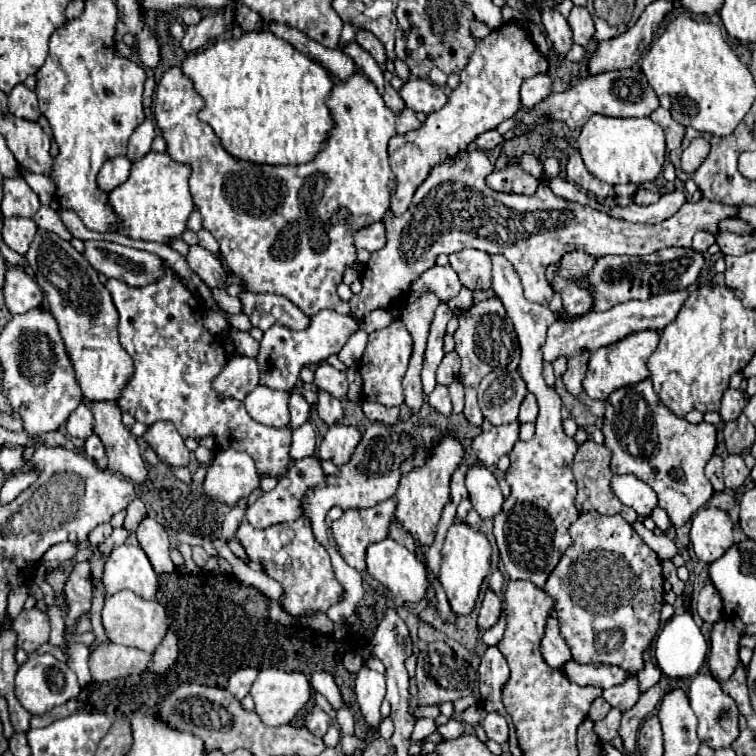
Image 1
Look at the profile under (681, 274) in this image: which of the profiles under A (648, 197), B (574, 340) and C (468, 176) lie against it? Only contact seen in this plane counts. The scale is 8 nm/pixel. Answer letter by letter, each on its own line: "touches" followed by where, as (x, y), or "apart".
A: apart
B: touches (640, 299)
C: touches (644, 255)

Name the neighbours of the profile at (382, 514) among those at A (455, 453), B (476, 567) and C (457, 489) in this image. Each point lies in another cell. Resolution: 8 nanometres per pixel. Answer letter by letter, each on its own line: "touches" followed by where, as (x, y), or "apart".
A: touches (395, 507)
B: apart
C: apart

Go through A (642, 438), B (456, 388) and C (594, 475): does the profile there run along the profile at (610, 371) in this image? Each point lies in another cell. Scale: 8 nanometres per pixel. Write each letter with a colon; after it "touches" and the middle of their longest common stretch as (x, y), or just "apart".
A: touches (625, 385)
B: apart
C: apart

